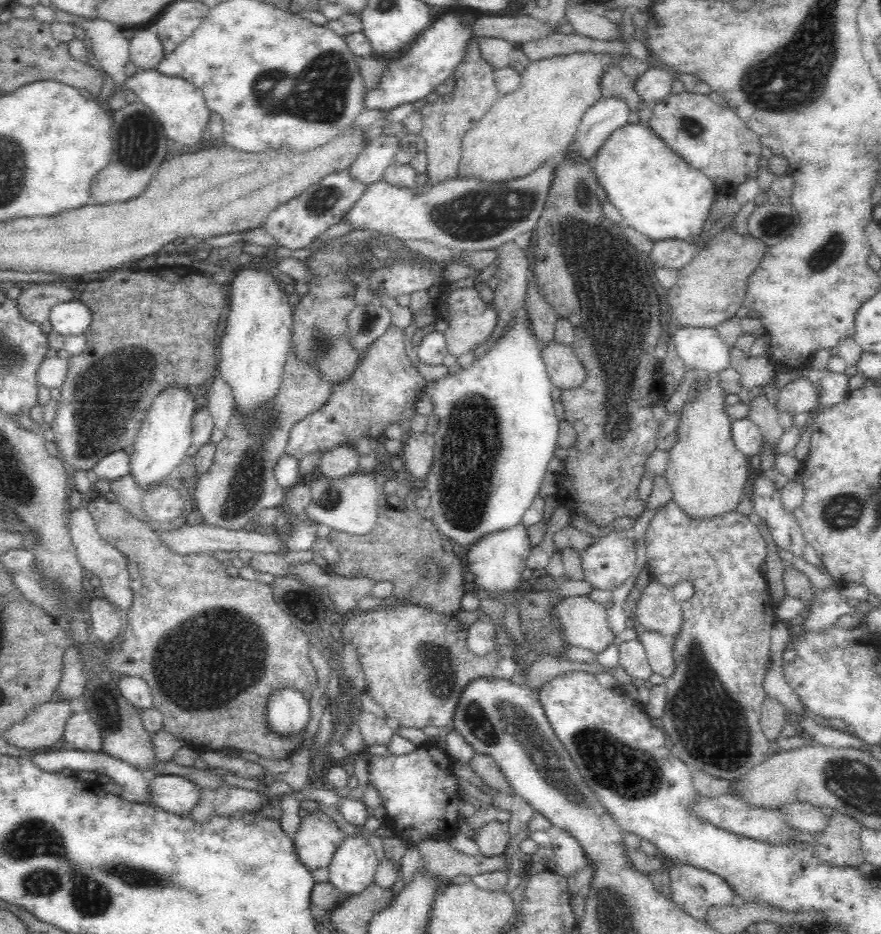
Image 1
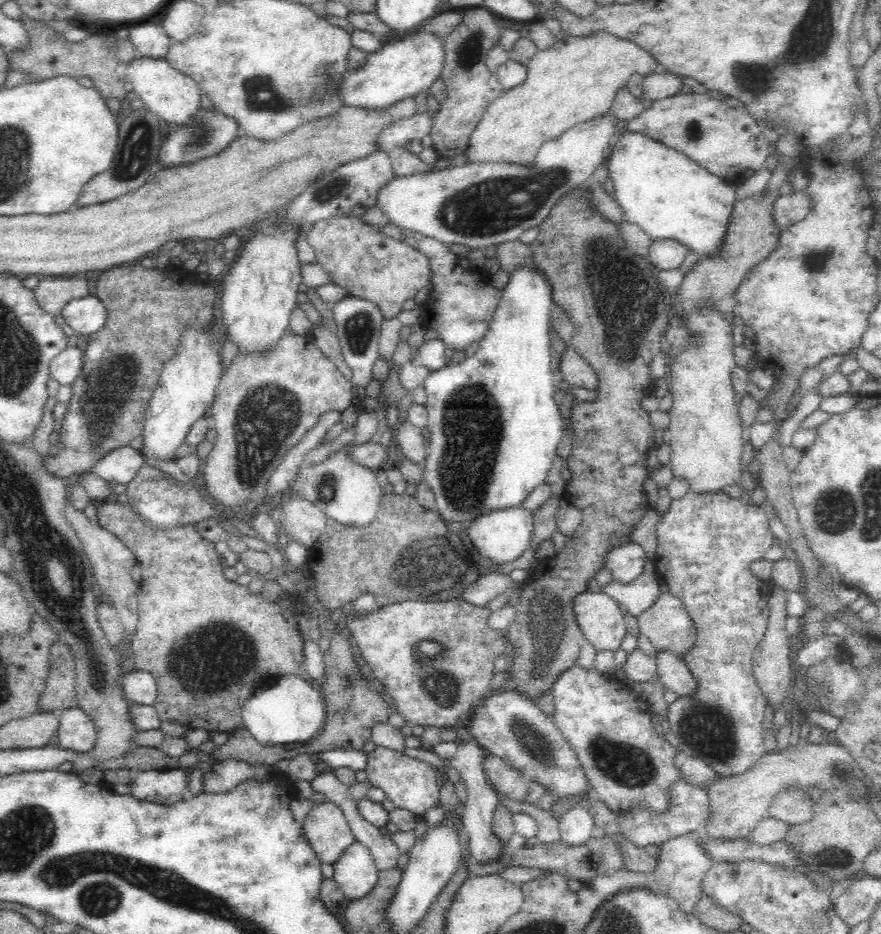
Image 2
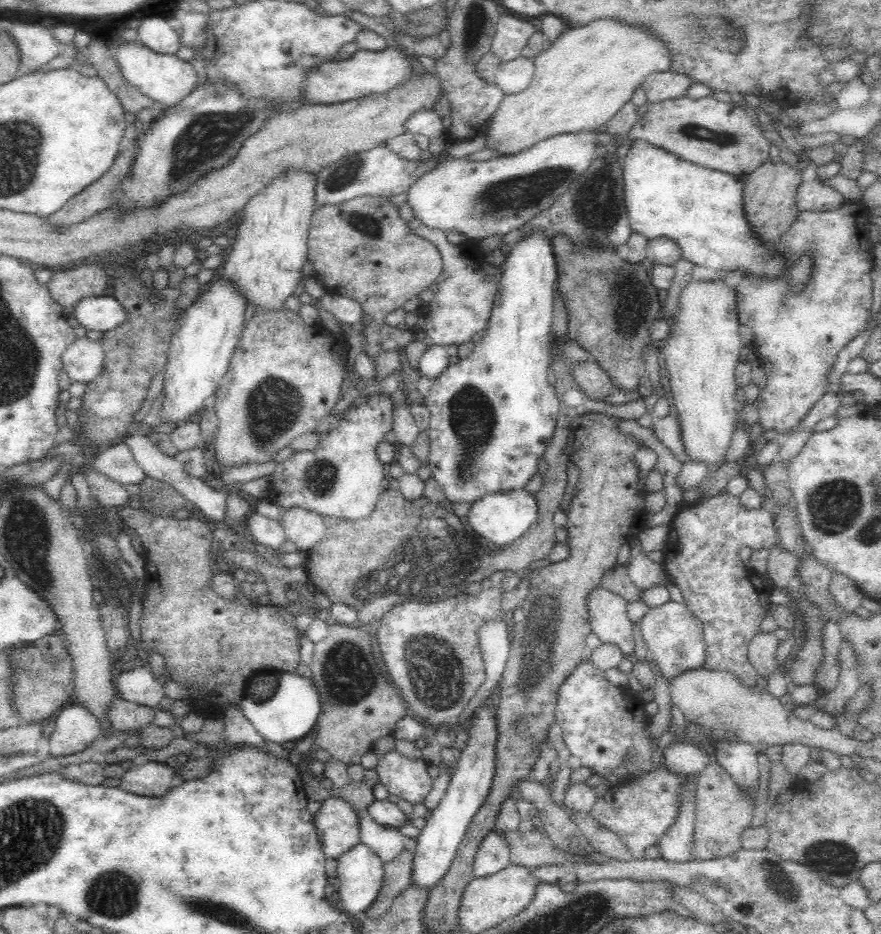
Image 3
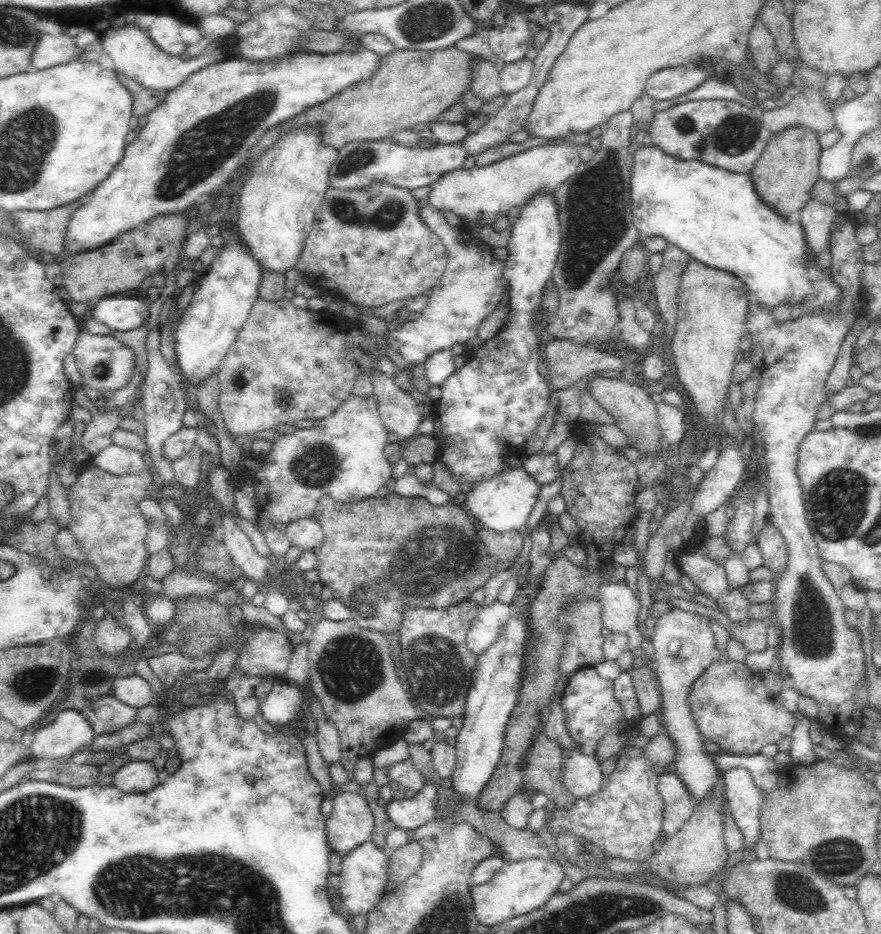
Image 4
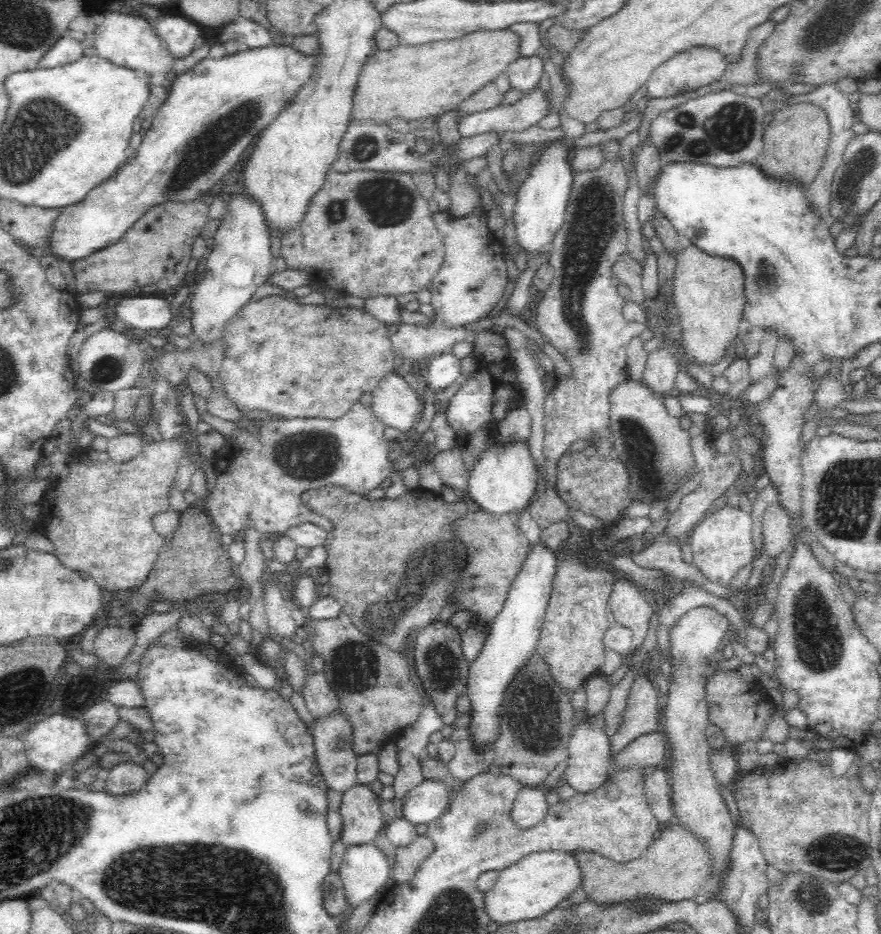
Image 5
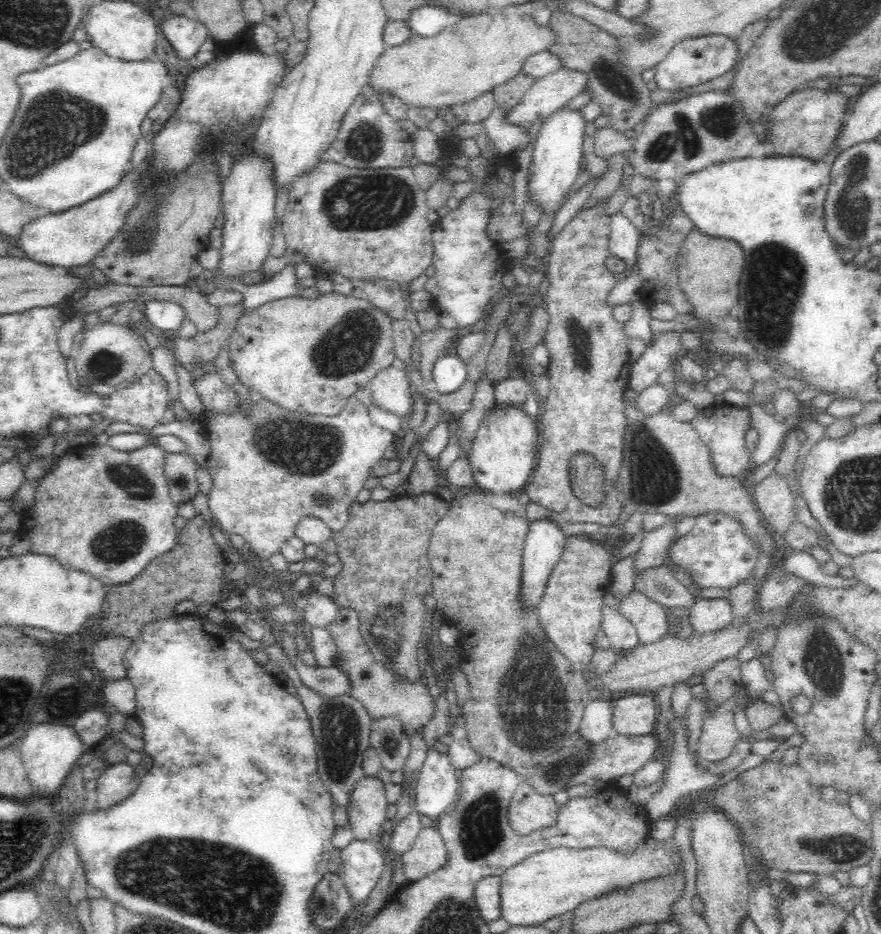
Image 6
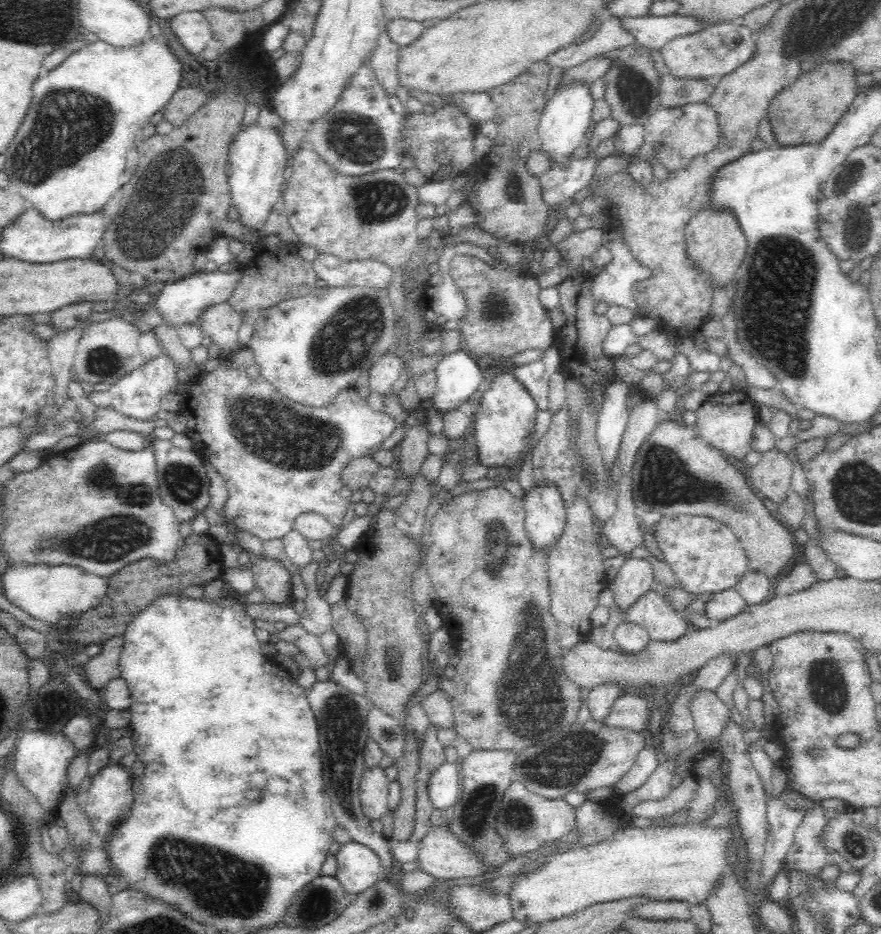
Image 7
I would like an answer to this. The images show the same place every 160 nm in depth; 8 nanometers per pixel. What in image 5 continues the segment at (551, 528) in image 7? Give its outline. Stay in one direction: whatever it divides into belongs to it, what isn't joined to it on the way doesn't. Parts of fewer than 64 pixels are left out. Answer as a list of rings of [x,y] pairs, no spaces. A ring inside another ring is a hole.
[[[538,540],[522,562],[522,568],[507,594],[504,606],[491,623],[487,640],[478,658],[469,666],[466,692],[472,707],[470,729],[474,741],[481,749],[497,735],[497,711],[506,683],[517,672],[523,662],[536,651],[542,619],[545,615],[548,599],[554,583],[557,567],[561,559],[561,550],[554,552],[542,540]]]

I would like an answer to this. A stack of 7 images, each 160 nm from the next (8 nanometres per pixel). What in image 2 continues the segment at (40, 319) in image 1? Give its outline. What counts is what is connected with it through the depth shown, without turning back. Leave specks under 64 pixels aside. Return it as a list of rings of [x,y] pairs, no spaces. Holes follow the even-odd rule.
[[[82,274],[70,275],[62,277],[40,278],[42,282],[37,284],[33,290],[35,300],[39,308],[43,308],[46,313],[54,316],[65,308],[70,300],[89,296],[88,286],[90,282],[86,282]]]

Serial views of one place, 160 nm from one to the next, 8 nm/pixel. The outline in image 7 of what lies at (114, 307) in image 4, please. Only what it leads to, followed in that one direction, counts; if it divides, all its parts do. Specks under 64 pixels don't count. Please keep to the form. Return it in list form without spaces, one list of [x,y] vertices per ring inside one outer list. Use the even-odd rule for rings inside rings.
[[[208,266],[160,285],[153,296],[152,304],[166,315],[166,324],[188,324],[200,318],[206,310],[227,302],[233,296],[240,279],[239,270],[226,272],[218,270],[216,266]]]

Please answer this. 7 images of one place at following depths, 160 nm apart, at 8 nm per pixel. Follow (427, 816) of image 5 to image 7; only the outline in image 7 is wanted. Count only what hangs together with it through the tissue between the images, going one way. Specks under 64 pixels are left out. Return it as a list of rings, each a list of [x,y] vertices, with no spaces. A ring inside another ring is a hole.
[[[446,761],[432,774],[428,793],[430,793],[430,800],[434,808],[447,813],[450,807],[458,802],[462,790],[459,769],[459,762]]]

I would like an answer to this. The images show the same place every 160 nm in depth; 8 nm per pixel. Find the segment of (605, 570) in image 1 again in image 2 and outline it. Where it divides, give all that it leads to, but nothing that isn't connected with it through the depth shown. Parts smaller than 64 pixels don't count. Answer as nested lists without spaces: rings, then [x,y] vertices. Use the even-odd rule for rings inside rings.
[[[628,542],[609,552],[602,569],[611,573],[613,581],[628,584],[642,574],[646,560],[642,546]]]

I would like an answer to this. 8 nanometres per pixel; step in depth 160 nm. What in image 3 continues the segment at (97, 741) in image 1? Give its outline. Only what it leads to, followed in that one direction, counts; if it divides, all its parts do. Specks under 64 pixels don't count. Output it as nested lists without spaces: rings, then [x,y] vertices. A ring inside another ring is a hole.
[[[82,704],[62,707],[55,725],[45,732],[52,757],[84,750],[100,735],[103,732],[98,717]]]

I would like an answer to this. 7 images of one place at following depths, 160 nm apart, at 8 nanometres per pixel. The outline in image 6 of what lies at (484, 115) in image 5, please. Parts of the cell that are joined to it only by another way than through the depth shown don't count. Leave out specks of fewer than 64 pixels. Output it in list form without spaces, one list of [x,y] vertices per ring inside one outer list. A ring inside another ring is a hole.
[[[566,67],[542,76],[530,88],[523,102],[505,115],[506,121],[514,125],[518,121],[530,124],[538,120],[542,122],[552,111],[586,90],[588,84],[588,73]]]

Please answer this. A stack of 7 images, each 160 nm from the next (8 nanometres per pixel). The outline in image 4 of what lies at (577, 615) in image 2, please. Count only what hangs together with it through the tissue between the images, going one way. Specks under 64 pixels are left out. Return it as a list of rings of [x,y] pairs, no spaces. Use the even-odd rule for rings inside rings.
[[[603,582],[598,599],[604,605],[604,626],[611,632],[620,632],[629,637],[628,650],[633,651],[643,643],[638,630],[640,597],[628,586],[628,582]]]

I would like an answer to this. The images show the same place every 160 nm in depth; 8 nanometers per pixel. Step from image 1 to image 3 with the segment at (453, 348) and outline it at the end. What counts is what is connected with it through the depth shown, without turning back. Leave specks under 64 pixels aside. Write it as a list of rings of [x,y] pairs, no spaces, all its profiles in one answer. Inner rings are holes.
[[[413,215],[409,224],[410,229],[422,237],[426,237],[434,243],[442,255],[443,270],[436,282],[438,290],[433,300],[423,304],[419,310],[417,323],[410,328],[412,342],[420,342],[426,348],[430,346],[445,346],[452,348],[463,342],[471,340],[476,332],[487,328],[492,316],[496,293],[498,292],[498,281],[501,277],[502,265],[494,266],[488,263],[483,253],[477,258],[472,258],[462,244],[451,244],[448,242],[446,231],[438,227],[428,227],[420,217]]]

